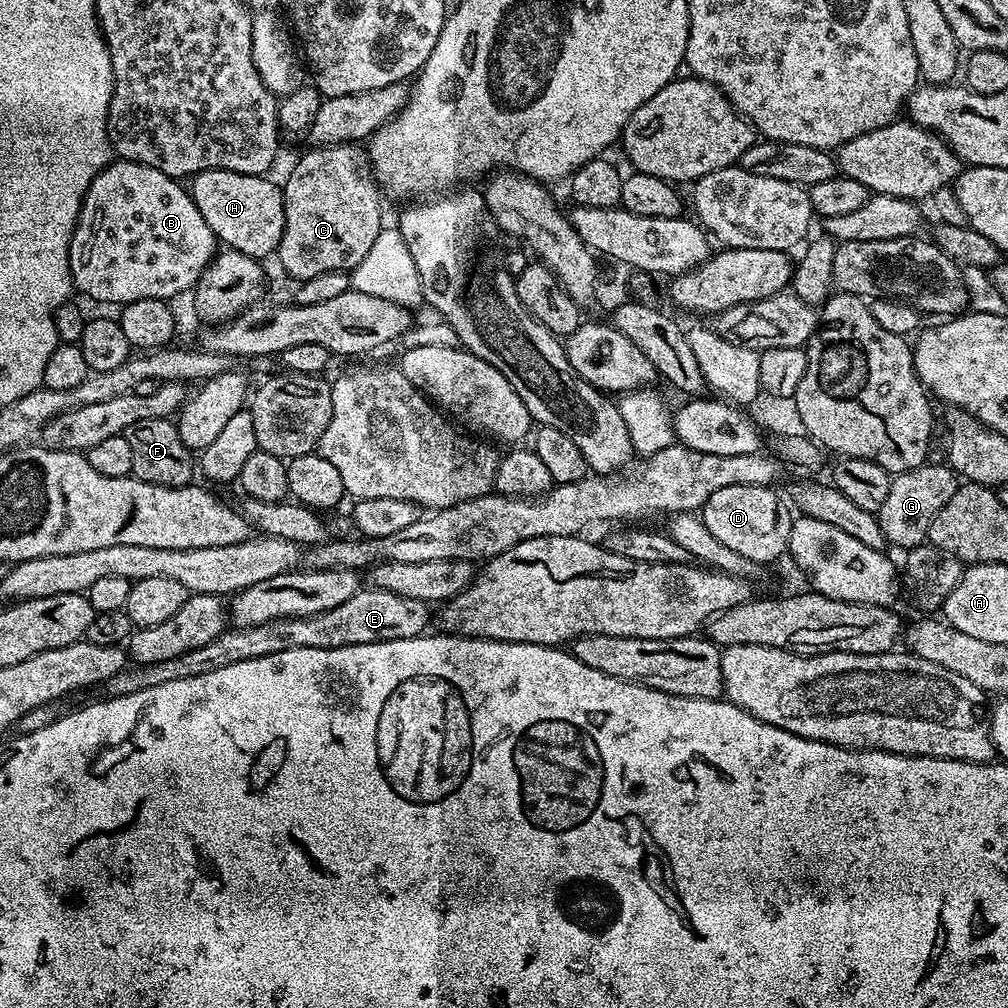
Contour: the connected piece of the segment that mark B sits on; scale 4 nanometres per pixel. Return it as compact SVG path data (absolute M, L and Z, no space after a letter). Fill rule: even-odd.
M121 159L109 164L92 179L86 190L86 198L80 207L80 213L76 219L68 247L68 265L72 275L72 286L77 293L81 292L82 295L89 296L90 299L97 300L100 304L123 306L130 302L138 302L142 298L171 301L172 296L178 295L179 292L184 292L187 288L188 291L195 289L198 278L204 273L208 263L216 257L218 241L214 230L210 230L210 226L206 226L206 218L202 218L202 214L198 214L198 206L192 200L191 191L185 185L183 188L180 184L183 183L179 179L162 174L162 170L154 170L145 164L136 164L133 160Z

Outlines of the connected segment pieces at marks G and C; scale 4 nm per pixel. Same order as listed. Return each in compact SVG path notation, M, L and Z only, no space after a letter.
M926 462L909 472L898 472L892 476L890 494L879 510L880 525L885 541L901 550L916 548L928 539L928 531L935 515L958 491L958 477L947 463Z
M359 143L312 146L309 149L304 157L301 155L297 159L294 174L290 174L290 178L282 186L286 226L278 257L280 256L281 266L296 282L314 278L316 274L348 272L356 268L358 262L366 258L370 246L374 246L374 238L378 238L385 223L384 212L380 209L382 189L370 171L367 151Z

